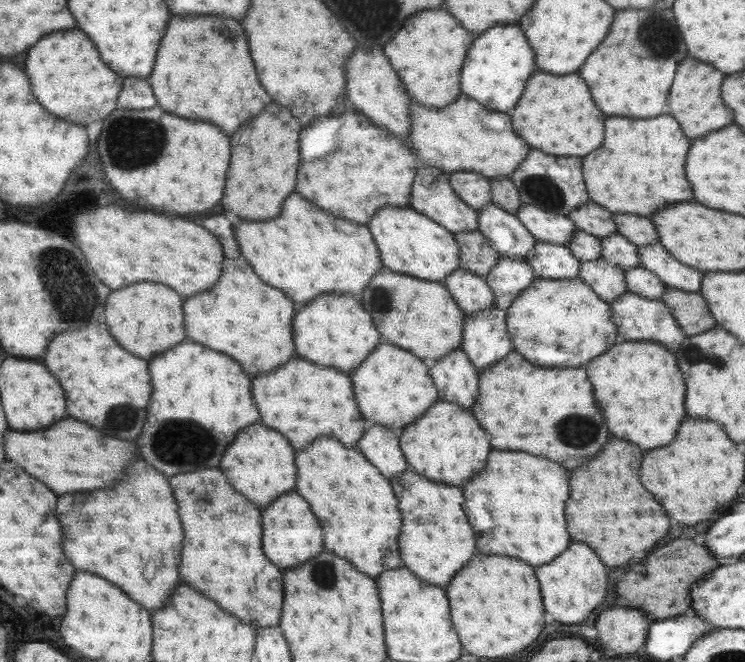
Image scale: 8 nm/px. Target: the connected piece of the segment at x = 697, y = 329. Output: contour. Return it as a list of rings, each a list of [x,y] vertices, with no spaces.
[[[666,287],[661,301],[667,303],[679,327],[687,337],[693,337],[717,325],[708,310],[706,299],[697,292],[676,290]]]

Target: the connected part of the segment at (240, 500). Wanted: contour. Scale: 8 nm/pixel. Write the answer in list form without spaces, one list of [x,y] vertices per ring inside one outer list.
[[[218,468],[172,476],[172,490],[176,490],[176,498],[180,498],[180,518],[184,518],[184,562],[180,564],[184,582],[196,586],[196,590],[204,590],[204,594],[216,598],[224,610],[236,614],[236,618],[244,618],[244,622],[252,622],[258,630],[262,626],[279,625],[282,588],[286,588],[286,584],[282,584],[282,572],[262,552],[262,520],[258,506],[238,494]]]

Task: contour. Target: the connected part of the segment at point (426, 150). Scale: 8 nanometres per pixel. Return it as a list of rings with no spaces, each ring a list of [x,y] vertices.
[[[463,93],[444,108],[430,108],[412,102],[409,142],[426,167],[436,167],[449,174],[456,171],[476,171],[489,179],[495,176],[510,178],[530,152],[530,146],[512,130],[508,114],[487,110],[476,99]]]

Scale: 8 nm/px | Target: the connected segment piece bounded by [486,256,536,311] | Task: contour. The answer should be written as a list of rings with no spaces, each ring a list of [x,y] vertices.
[[[502,256],[495,268],[486,275],[494,291],[495,306],[505,311],[535,278],[532,267],[525,260]]]

